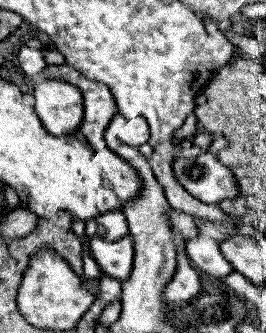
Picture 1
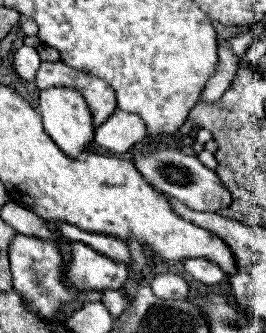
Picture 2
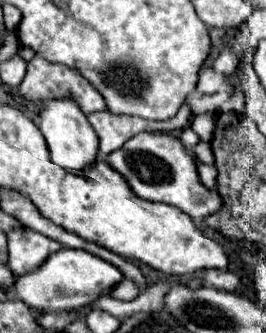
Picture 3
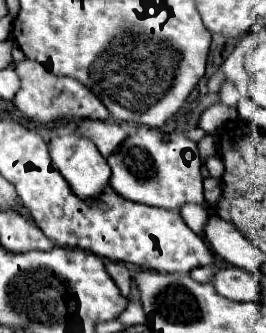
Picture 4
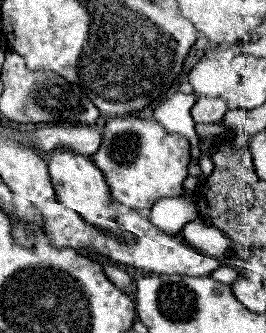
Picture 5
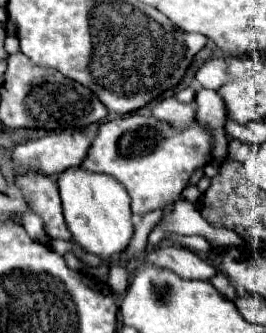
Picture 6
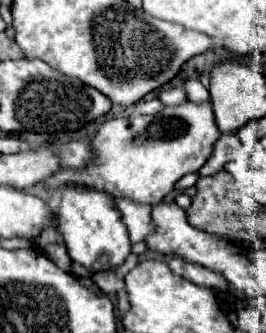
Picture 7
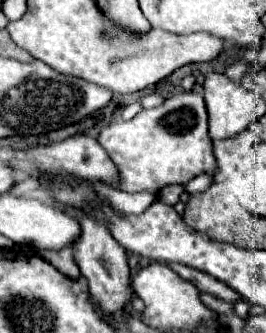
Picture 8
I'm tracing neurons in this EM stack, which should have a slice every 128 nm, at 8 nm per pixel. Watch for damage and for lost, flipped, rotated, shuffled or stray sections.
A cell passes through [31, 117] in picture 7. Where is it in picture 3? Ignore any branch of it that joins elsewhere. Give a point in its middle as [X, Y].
[45, 81]

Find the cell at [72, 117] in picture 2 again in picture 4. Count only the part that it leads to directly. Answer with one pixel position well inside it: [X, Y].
[89, 174]

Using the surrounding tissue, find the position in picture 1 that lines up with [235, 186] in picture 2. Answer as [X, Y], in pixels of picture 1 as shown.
[240, 182]

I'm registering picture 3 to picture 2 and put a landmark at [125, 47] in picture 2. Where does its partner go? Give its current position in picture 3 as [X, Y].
[119, 44]

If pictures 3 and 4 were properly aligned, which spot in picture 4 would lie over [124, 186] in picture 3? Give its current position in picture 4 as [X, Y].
[130, 189]

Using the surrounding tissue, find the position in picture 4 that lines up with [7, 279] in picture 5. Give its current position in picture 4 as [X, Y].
[0, 277]

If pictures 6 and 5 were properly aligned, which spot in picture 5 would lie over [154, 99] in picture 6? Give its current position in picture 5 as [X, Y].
[145, 96]

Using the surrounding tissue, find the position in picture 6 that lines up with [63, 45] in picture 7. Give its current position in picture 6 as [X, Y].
[64, 45]

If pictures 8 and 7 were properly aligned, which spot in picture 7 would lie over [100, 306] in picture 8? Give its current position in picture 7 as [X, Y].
[99, 306]

